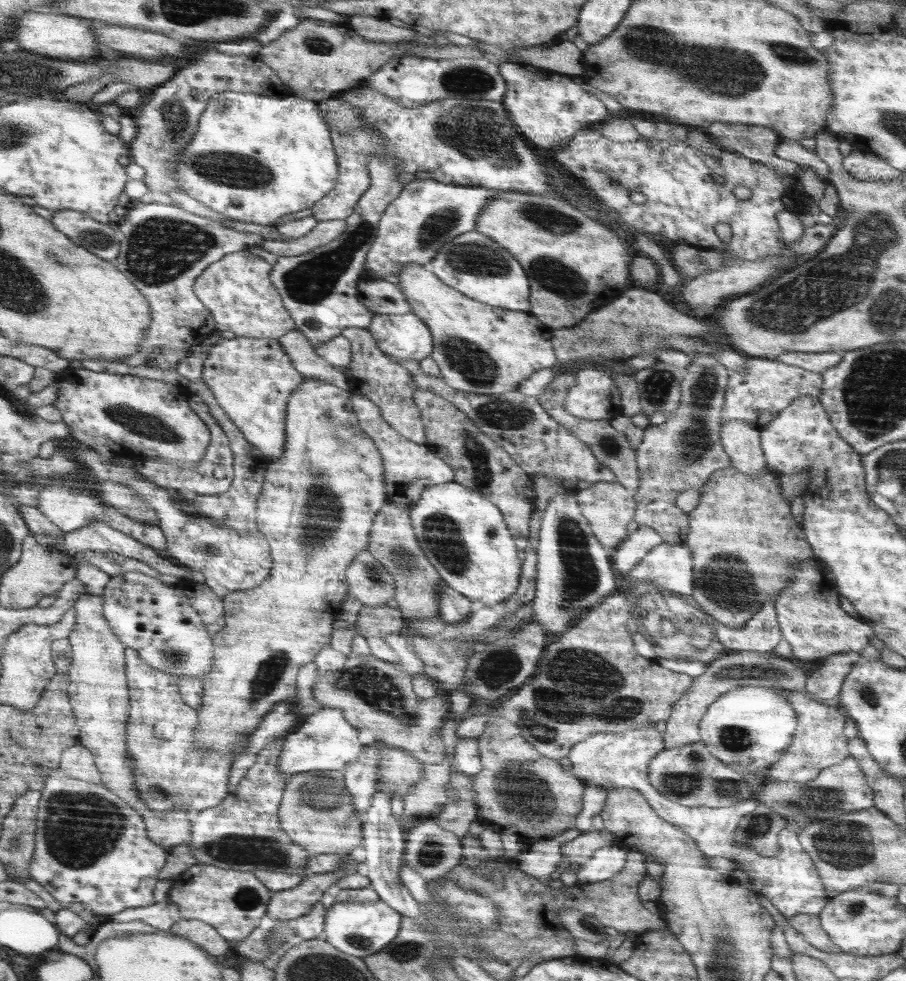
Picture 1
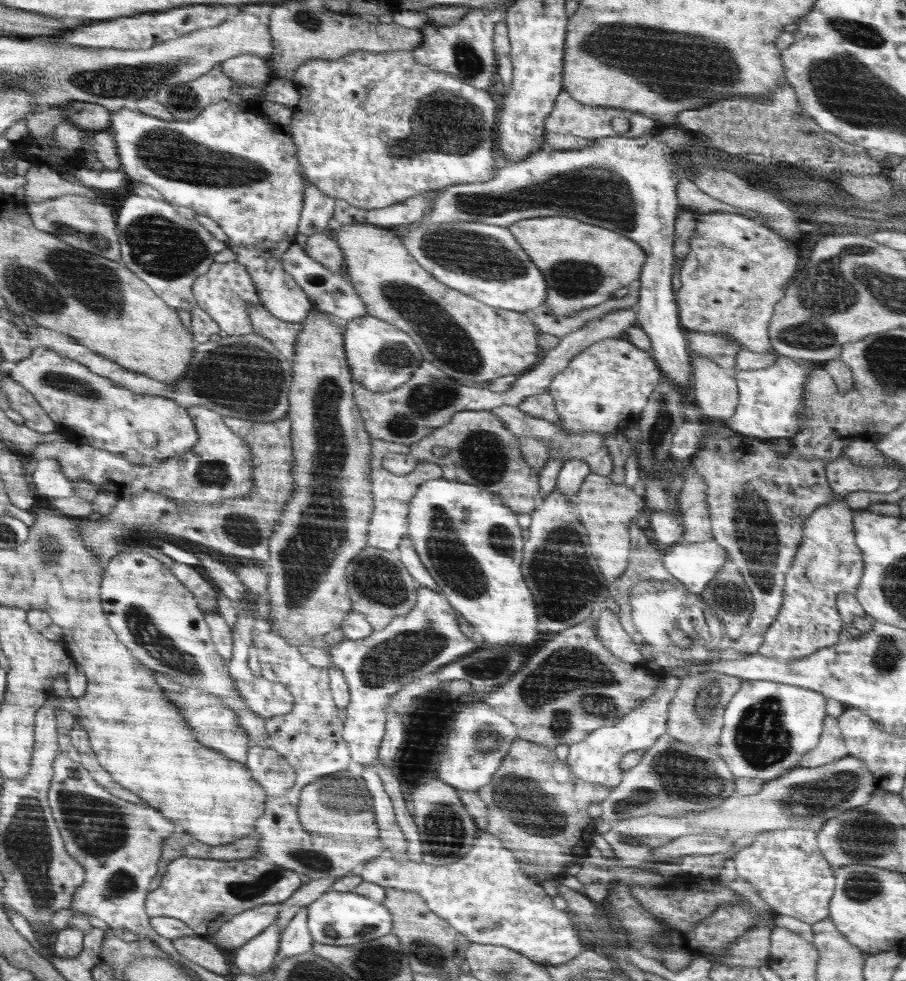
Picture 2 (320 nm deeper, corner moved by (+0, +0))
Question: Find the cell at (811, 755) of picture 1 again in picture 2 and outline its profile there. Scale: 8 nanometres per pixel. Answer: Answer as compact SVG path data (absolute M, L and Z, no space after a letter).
M826 716L822 728L824 728L824 732L820 736L818 746L800 760L800 766L804 766L804 768L822 767L824 764L830 764L830 762L846 756L844 740L838 730L838 720L832 716Z

